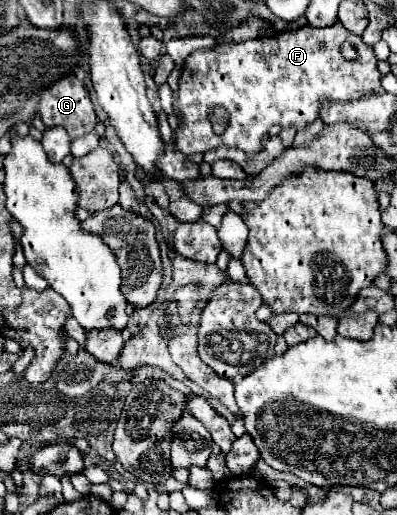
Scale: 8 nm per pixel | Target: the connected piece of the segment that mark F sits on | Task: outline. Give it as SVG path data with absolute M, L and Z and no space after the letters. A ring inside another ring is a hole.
M337 22L337 24L333 24L333 26L327 26L327 28L313 28L313 30L311 30L309 26L303 26L303 28L299 28L299 30L287 30L287 32L279 34L279 36L275 36L275 38L251 38L251 40L237 42L237 44L217 44L217 46L207 48L207 50L195 50L195 52L191 54L191 58L185 60L185 66L183 66L183 72L181 72L181 80L179 80L179 92L177 92L177 106L179 106L177 120L179 120L179 124L177 124L177 130L175 130L175 136L177 136L177 142L175 142L175 144L177 144L177 148L179 148L179 152L183 152L185 156L191 156L191 154L197 154L197 152L205 154L205 152L209 152L209 150L213 150L213 148L219 148L221 144L225 144L225 146L235 146L235 148L239 148L239 150L243 150L243 152L247 152L247 154L253 154L253 152L259 152L259 150L261 150L261 138L267 134L267 130L269 130L273 124L279 124L281 128L293 126L293 128L297 128L297 130L303 130L307 124L311 124L311 122L315 122L315 120L319 118L319 112L321 112L321 108L323 108L323 104L321 104L323 98L327 98L327 100L359 100L359 98L363 98L363 96L367 96L367 94L375 94L379 88L381 88L381 72L377 70L377 58L375 58L371 46L363 44L359 36L351 34L349 30L345 30L341 22ZM343 42L349 42L349 44L355 46L355 50L357 50L357 54L359 54L357 60L345 60L345 58L343 58L343 54L341 54L341 50L339 50ZM211 106L221 106L221 108L225 108L225 110L229 112L229 122L227 122L227 128L225 128L223 134L215 134L215 130L213 130L213 124L211 124L211 118L209 118Z

